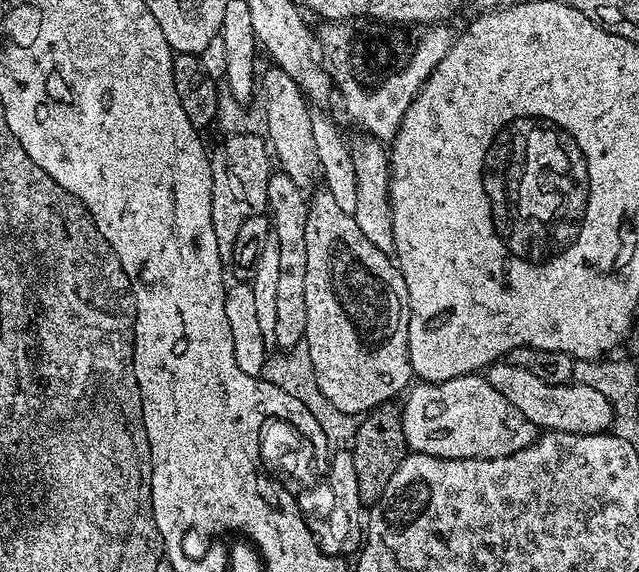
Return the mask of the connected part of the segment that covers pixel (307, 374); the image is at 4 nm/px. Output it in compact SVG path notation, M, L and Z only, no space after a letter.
M302 342L287 349L273 350L264 360L259 378L265 383L274 385L282 393L290 393L294 401L298 401L301 407L307 409L308 415L314 417L314 421L318 421L322 437L326 437L329 452L347 451L354 445L361 416L342 413L342 409L337 409L328 400L326 393L318 389L318 377L314 377L314 361L310 361L307 343Z

